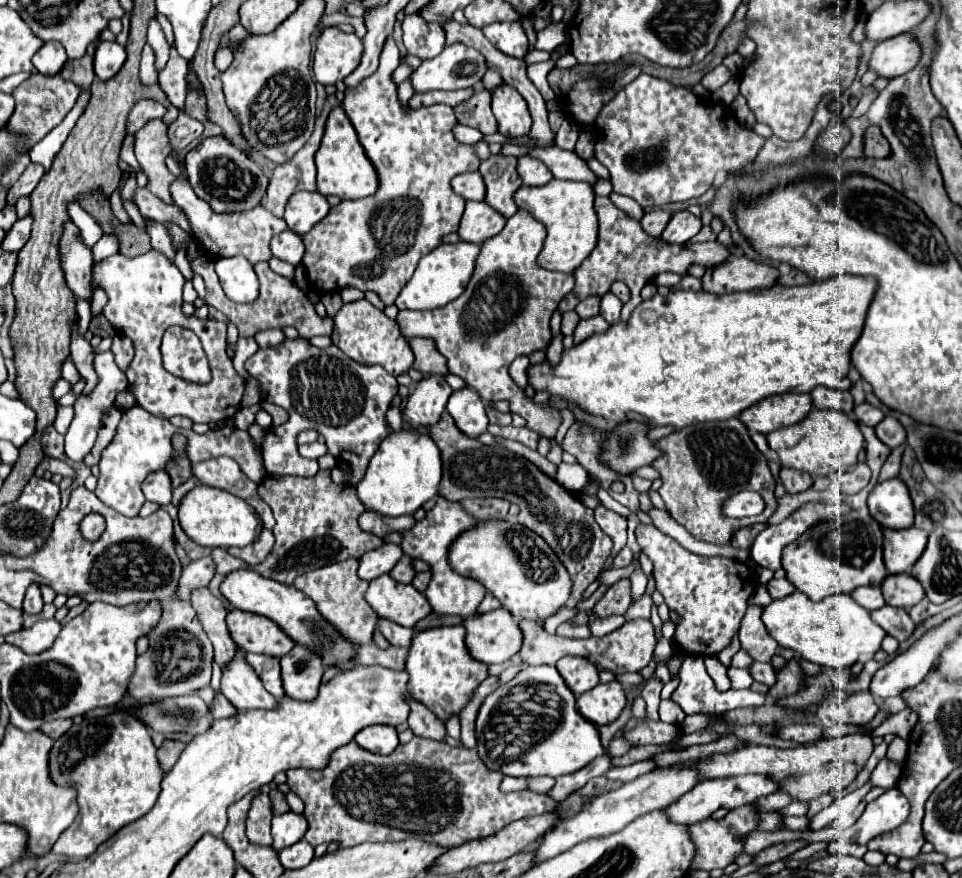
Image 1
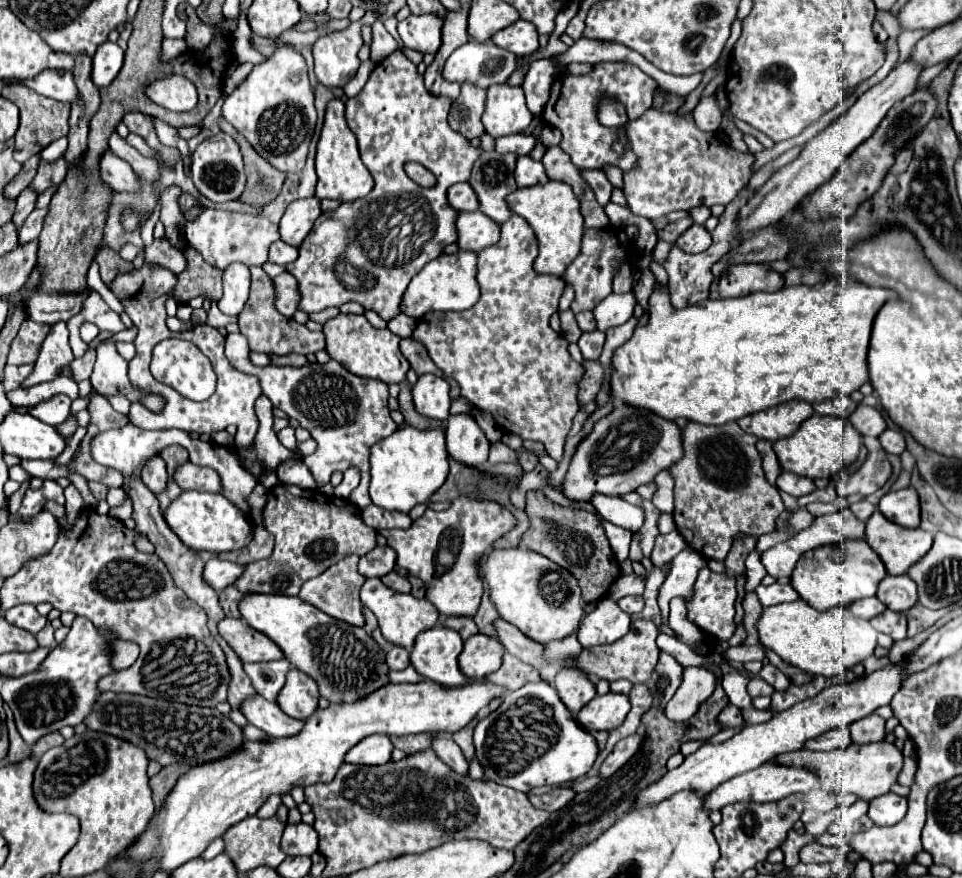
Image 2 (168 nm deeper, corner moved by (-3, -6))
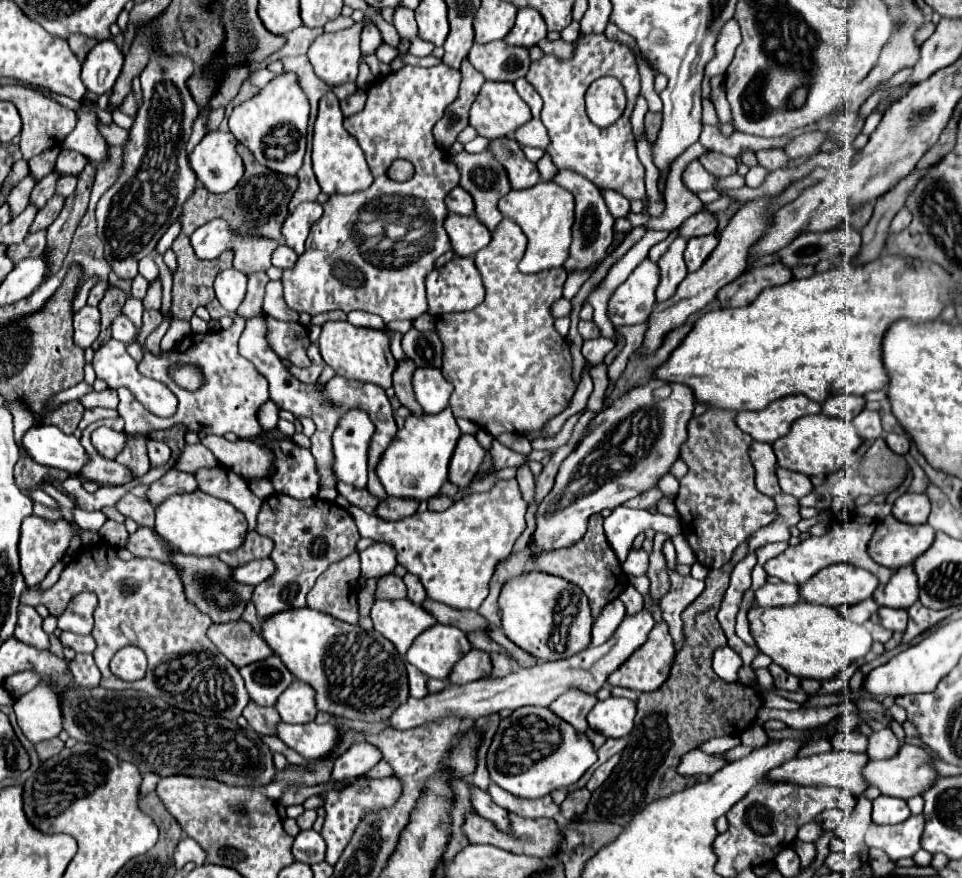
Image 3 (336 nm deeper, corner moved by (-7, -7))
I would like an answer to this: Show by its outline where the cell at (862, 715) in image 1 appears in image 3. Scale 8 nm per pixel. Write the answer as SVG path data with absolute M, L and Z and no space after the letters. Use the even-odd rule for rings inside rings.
M887 726L883 730L875 730L871 736L869 736L869 746L867 746L867 756L871 760L883 760L883 758L889 758L893 754L897 754L897 748L899 748L899 740L895 738L893 730Z

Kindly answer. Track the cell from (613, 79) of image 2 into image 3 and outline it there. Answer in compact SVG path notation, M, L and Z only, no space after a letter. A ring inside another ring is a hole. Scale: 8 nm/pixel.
M587 34L579 40L575 56L571 60L557 60L555 56L543 56L533 62L525 76L541 94L543 110L541 122L545 124L551 146L547 152L553 158L553 164L561 168L575 170L581 176L587 176L597 188L611 188L623 194L629 200L645 196L645 168L637 156L635 136L631 128L631 112L641 94L641 80L637 72L635 56L625 44L609 40L605 34ZM601 76L615 76L627 92L627 108L619 122L609 128L595 126L585 114L585 92L589 84Z

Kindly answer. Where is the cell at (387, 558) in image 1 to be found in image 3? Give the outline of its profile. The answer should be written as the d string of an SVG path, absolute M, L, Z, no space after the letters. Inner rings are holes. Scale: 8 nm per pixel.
M375 542L367 550L359 552L359 556L361 556L361 576L365 580L391 574L397 566L395 548L383 542Z

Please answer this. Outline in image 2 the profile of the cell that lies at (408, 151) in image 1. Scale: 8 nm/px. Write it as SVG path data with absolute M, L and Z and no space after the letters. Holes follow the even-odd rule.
M395 51L377 63L361 93L347 101L345 119L359 141L361 161L373 175L375 187L367 197L341 203L337 209L321 213L313 225L313 231L301 243L299 257L285 267L285 271L297 279L301 297L297 305L299 311L315 313L327 307L341 307L343 303L355 301L365 309L373 309L381 319L391 321L401 313L401 297L411 283L411 277L417 275L429 261L437 259L445 245L455 243L457 231L453 225L457 211L447 201L447 189L469 179L479 149L471 147L463 135L449 127L449 107L451 99L445 99L445 95L429 95L423 85L423 75L417 73L417 65L413 65L401 51ZM407 161L419 161L435 175L437 183L425 189L411 181L403 171L403 163Z

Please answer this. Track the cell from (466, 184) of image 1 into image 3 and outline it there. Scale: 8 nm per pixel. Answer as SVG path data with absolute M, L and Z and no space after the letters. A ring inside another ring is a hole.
M461 186L453 188L453 190L447 194L445 204L447 204L449 212L453 212L453 214L461 214L461 216L473 214L473 198L471 198L469 192L465 192Z

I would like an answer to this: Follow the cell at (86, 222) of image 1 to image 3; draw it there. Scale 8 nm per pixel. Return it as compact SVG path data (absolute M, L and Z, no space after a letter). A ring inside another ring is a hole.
M129 298L129 300L125 302L125 306L123 306L121 312L135 324L135 328L137 328L135 342L137 342L137 340L139 340L139 334L141 334L141 326L143 326L143 320L141 320L141 316L143 316L143 304L141 304L141 300Z

